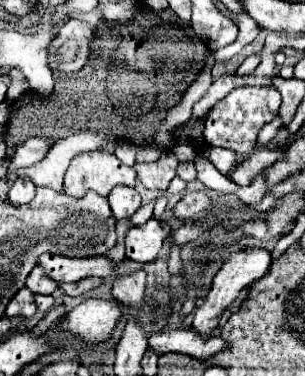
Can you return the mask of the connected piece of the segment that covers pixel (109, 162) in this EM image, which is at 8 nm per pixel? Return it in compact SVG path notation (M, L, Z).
M94 150L80 152L72 158L64 176L64 190L74 198L84 196L86 190L96 190L100 196L108 196L114 186L134 186L134 180L134 168L122 164L106 150Z

